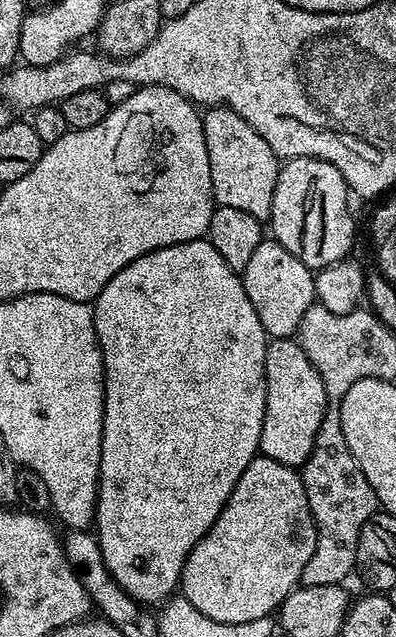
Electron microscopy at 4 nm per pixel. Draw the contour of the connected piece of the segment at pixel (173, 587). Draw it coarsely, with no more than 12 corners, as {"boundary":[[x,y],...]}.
{"boundary":[[205,238],[111,276],[95,515],[153,608],[258,457],[267,335]]}

